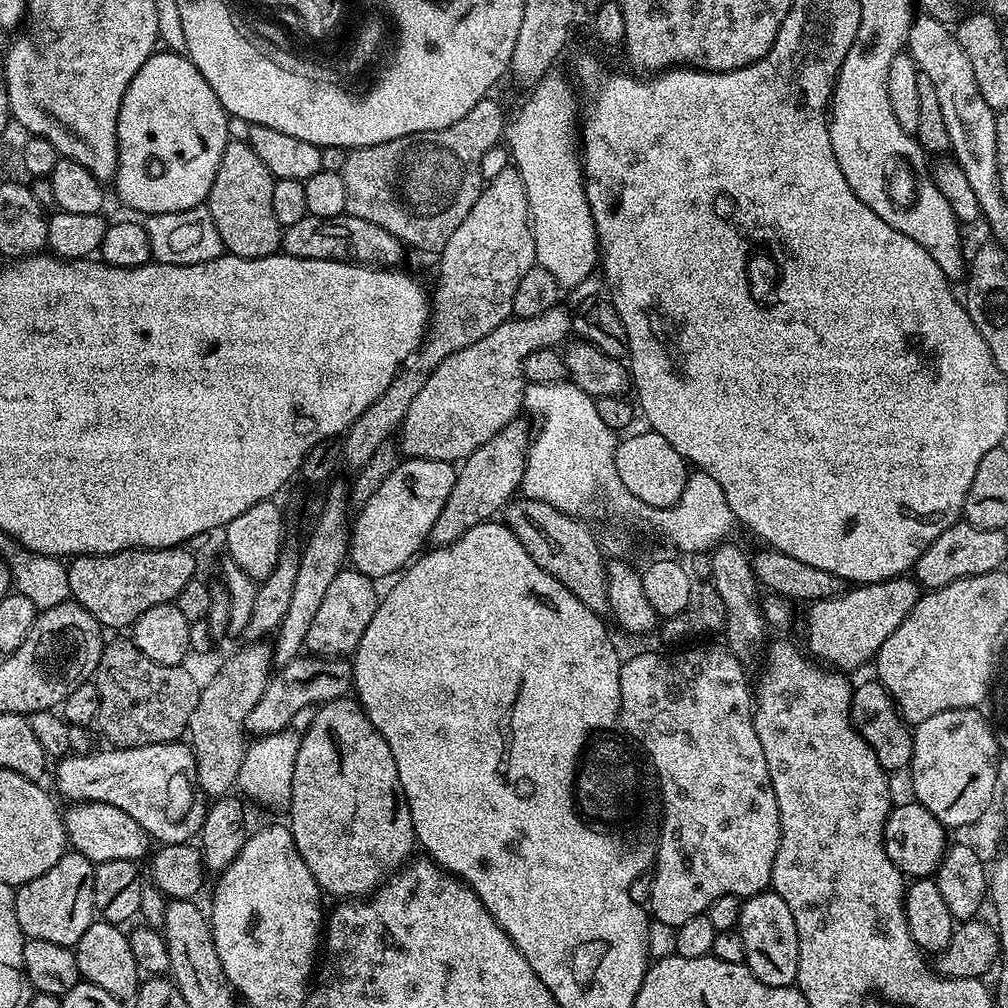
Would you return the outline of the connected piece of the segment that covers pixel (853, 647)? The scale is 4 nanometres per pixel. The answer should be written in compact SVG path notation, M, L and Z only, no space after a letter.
M905 574L892 580L848 586L838 596L813 600L807 605L808 617L804 620L807 651L833 670L860 668L867 660L869 663L880 651L882 642L902 626L906 614L914 610L921 595L920 585L911 575Z

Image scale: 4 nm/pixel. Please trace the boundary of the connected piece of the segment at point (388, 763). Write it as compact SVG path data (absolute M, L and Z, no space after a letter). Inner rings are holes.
M341 698L331 700L317 707L314 714L314 723L311 724L310 730L302 733L300 745L298 746L298 758L294 762L294 778L292 779L292 802L290 813L292 812L292 837L298 846L298 854L306 862L310 874L314 874L316 885L325 893L336 898L367 898L387 881L393 872L404 867L406 861L413 855L412 847L417 847L418 841L416 831L410 818L410 806L404 797L404 787L398 778L398 766L394 766L394 754L390 754L390 746L386 746L386 738L378 734L378 730L370 722L370 718L365 714L360 701L355 698Z

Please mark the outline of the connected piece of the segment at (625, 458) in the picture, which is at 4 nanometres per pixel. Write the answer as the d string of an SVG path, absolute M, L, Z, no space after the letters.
M643 430L628 438L623 437L615 450L615 469L618 478L630 494L639 501L655 508L669 508L681 497L682 490L689 478L690 470L687 461L674 450L674 446L662 437L662 434L651 430Z

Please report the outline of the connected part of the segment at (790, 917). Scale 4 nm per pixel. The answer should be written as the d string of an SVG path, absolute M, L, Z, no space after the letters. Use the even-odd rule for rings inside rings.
M765 890L747 897L740 905L738 931L742 938L742 946L746 946L744 963L748 965L754 978L766 982L766 986L775 988L790 988L795 985L798 974L798 958L800 957L798 954L798 930L794 926L794 914L790 914L790 906L786 906L786 902L782 902L782 898L777 892Z

